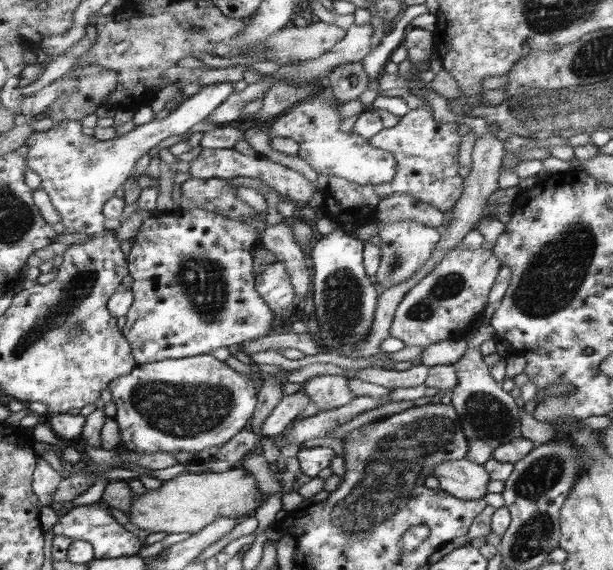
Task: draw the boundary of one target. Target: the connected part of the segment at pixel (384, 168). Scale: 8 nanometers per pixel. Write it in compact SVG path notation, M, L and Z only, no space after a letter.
M315 96L310 100L306 100L293 106L288 113L276 118L274 121L267 125L270 136L281 136L281 138L291 138L299 145L298 156L306 161L312 169L317 173L338 176L340 178L347 179L348 181L366 185L366 184L390 184L396 176L396 159L392 153L376 149L370 145L368 139L360 137L360 135L354 133L342 133L339 130L340 124L343 121L338 113L338 107L342 102L332 102L330 98L322 98L321 96Z

